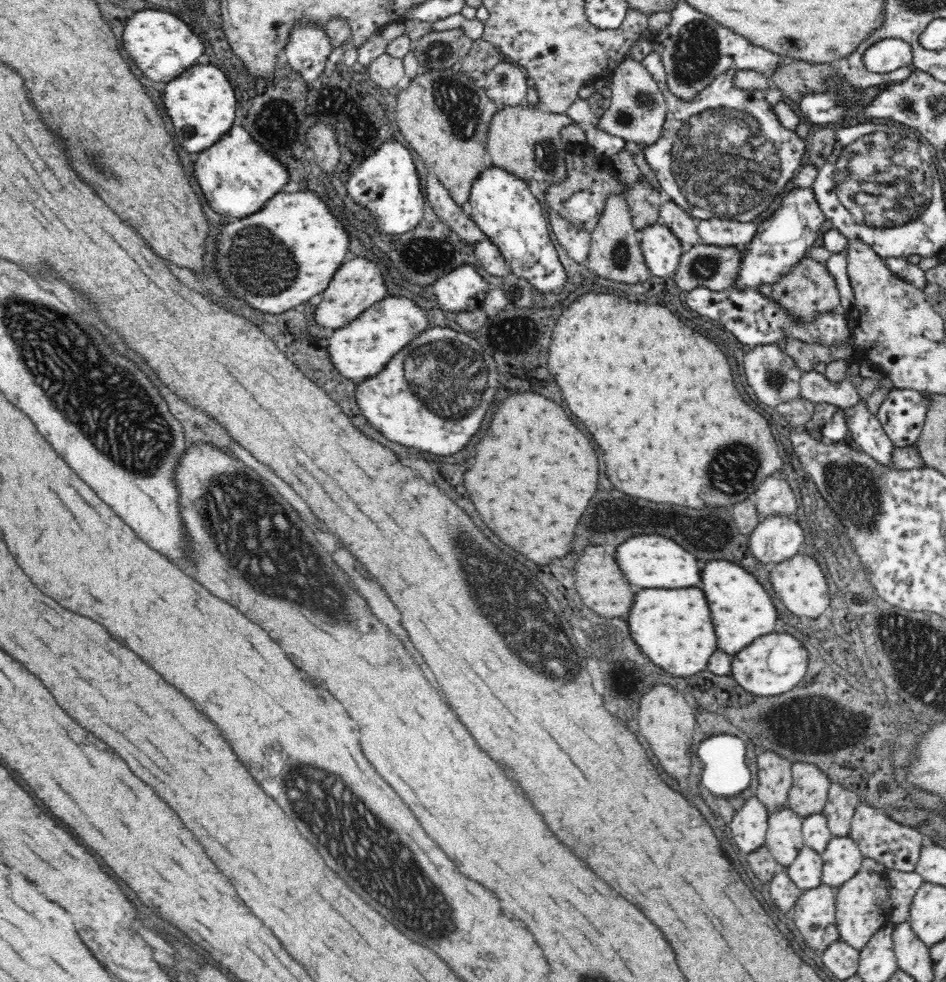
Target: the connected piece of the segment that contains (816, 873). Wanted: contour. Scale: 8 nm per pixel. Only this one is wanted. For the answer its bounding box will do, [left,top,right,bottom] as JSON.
[786,845,823,892]

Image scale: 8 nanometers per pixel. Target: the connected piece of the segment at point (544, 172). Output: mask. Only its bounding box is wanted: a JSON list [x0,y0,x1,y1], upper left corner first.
[487,107,575,185]

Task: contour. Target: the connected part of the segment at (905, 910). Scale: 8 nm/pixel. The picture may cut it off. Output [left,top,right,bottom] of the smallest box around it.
[884,870,923,926]

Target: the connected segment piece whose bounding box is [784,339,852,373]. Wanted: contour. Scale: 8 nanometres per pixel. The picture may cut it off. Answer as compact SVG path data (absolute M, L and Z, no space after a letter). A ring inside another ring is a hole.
M796 339L786 340L784 344L785 353L796 361L796 365L801 372L814 371L816 364L824 362L834 362L837 359L846 360L852 356L852 347L848 345L838 345L828 347L828 345L808 344Z

